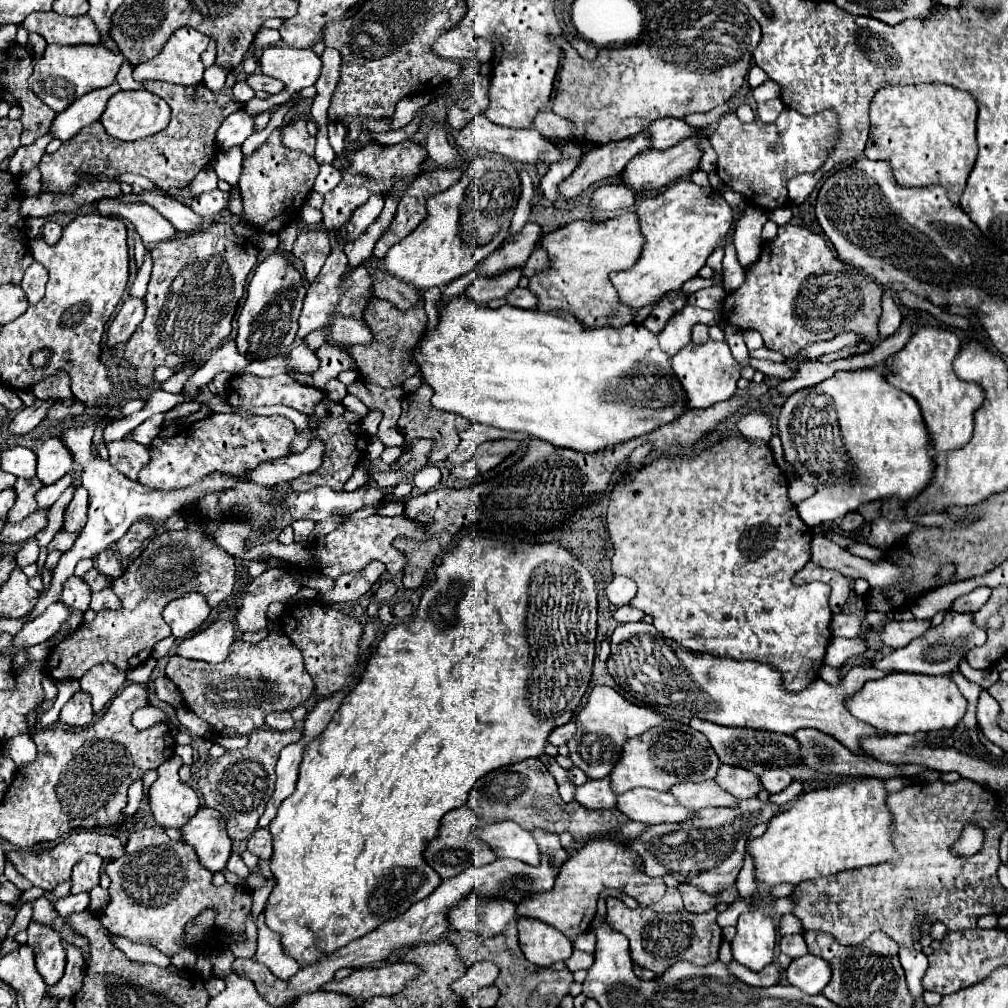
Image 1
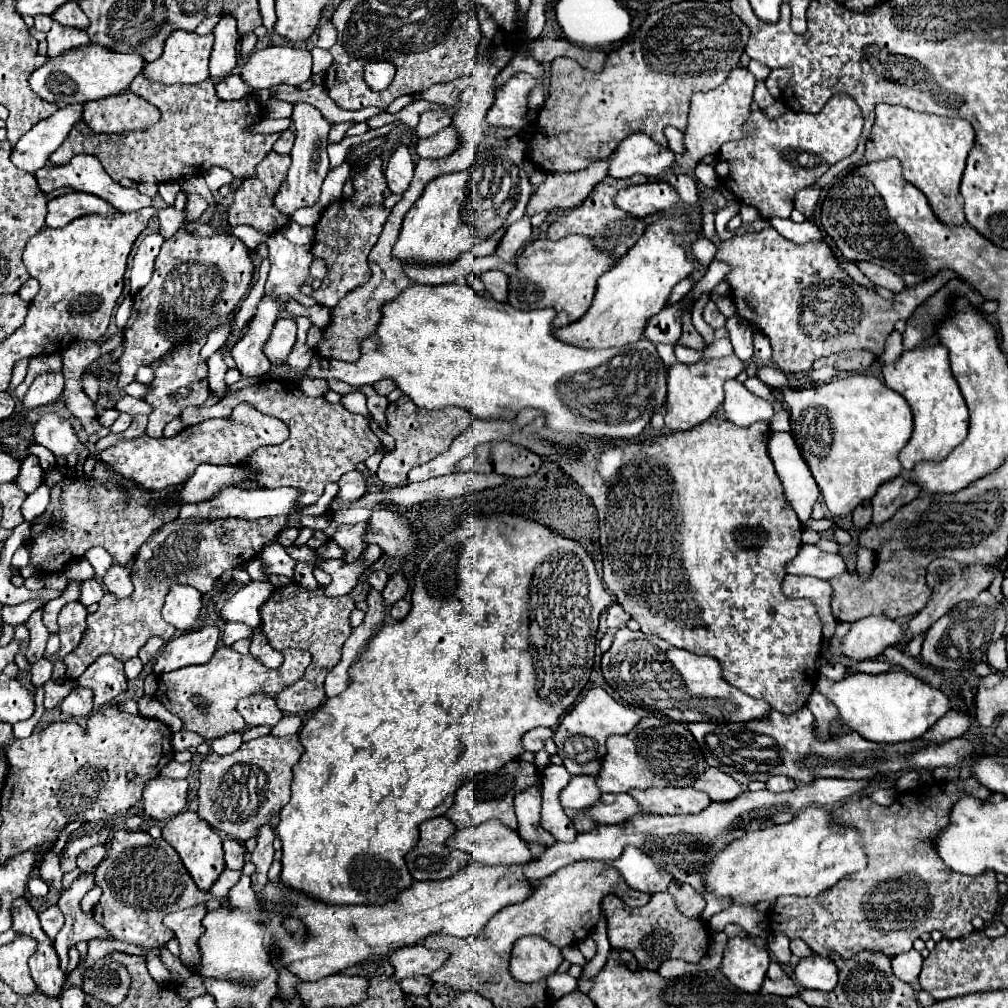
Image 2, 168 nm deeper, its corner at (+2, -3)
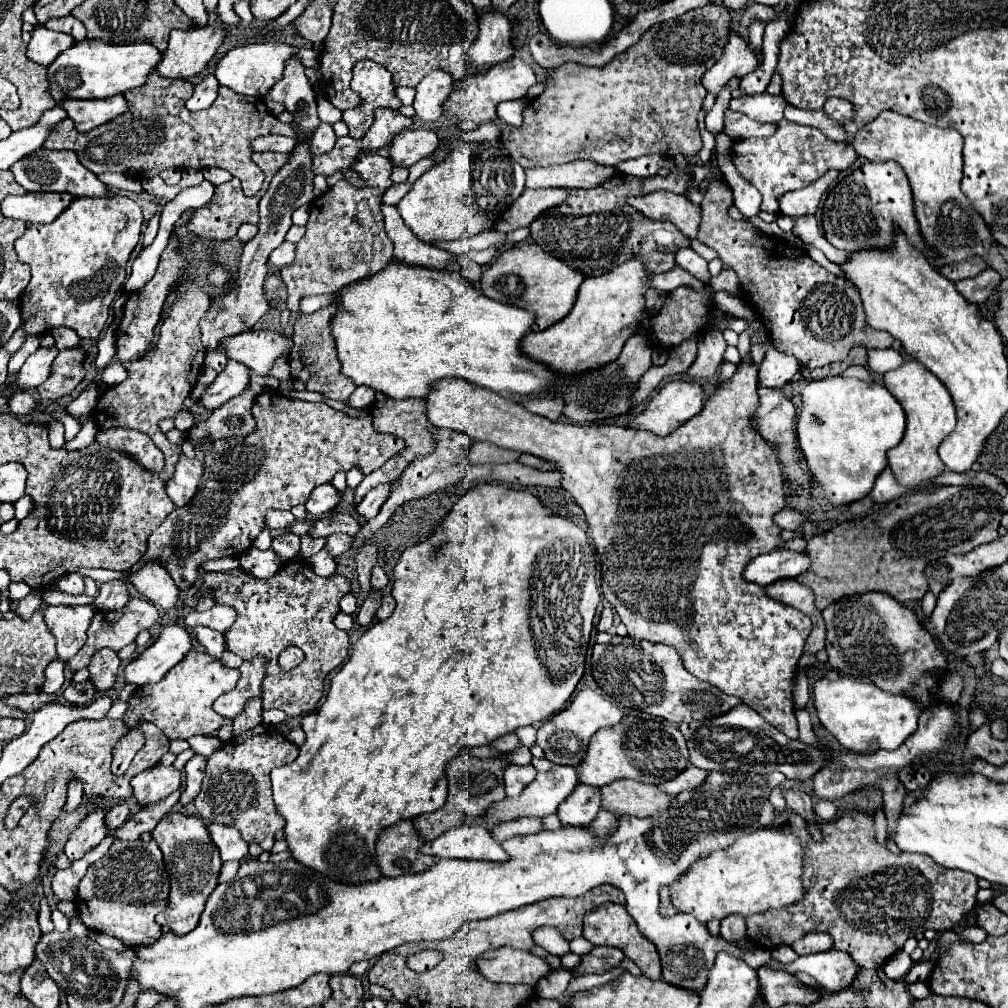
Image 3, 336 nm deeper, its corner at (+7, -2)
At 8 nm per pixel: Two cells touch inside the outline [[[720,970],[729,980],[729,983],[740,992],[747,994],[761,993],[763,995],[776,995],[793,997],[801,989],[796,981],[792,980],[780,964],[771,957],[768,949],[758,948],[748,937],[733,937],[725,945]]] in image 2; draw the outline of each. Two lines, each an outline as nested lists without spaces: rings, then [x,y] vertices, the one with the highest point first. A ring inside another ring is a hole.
[[[733,937],[725,945],[720,970],[740,992],[760,993],[772,957],[748,937]]]
[[[772,958],[765,975],[760,993],[763,995],[776,995],[793,997],[800,993],[801,989],[796,981],[792,980],[780,964]]]

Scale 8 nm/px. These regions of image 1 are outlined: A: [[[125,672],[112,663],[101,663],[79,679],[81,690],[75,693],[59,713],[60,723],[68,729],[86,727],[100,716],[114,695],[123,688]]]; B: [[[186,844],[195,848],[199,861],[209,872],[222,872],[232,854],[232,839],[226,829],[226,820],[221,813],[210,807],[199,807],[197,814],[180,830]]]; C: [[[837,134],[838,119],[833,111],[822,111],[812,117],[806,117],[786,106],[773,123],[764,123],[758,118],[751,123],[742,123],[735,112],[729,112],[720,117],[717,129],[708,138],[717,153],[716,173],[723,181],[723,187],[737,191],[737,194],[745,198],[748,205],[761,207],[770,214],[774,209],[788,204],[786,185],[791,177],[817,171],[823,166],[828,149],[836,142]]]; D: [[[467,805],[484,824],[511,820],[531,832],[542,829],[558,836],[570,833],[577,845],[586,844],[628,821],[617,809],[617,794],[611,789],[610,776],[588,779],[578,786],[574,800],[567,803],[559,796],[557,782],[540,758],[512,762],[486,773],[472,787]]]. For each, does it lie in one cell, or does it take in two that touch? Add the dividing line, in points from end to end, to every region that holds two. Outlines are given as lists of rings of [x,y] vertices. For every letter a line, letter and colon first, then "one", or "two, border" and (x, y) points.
A: two, border (80, 691), (83, 690), (89, 696), (91, 710), (95, 716)
B: one
C: one
D: two, border (574, 800), (591, 809), (616, 808)

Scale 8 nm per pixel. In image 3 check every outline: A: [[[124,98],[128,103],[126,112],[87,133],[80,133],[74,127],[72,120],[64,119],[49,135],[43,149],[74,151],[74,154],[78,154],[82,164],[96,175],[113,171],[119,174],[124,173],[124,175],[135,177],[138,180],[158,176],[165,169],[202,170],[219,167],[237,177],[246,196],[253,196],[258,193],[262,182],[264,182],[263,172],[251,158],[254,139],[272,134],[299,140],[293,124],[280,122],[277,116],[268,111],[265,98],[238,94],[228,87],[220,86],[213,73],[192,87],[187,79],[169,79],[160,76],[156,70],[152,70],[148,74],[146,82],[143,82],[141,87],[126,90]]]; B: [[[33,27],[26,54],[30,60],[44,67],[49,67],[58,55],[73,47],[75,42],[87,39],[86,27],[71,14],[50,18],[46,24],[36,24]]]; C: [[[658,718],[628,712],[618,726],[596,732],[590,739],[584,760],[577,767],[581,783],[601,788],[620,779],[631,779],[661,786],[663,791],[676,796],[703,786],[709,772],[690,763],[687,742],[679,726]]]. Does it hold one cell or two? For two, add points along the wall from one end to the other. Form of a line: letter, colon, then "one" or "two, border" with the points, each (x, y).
A: two, border (221, 86), (211, 104), (197, 110), (189, 110), (184, 103), (190, 96), (192, 87)
B: two, border (44, 25), (53, 30), (69, 34), (75, 41)
C: two, border (690, 763), (680, 774), (666, 781), (661, 786)

